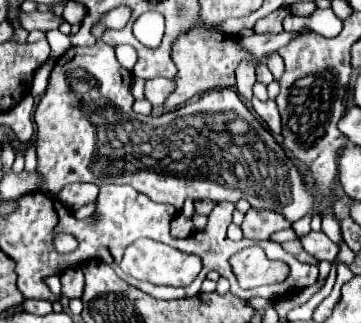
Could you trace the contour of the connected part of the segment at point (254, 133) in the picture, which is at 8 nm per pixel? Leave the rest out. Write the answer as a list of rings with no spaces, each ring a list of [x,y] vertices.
[[[97,41],[93,47],[71,47],[51,71],[47,91],[35,107],[37,123],[37,171],[43,175],[43,187],[47,195],[57,195],[57,191],[67,183],[121,183],[131,185],[137,191],[149,195],[153,201],[169,203],[181,211],[183,201],[189,199],[211,199],[211,201],[231,201],[247,199],[251,207],[279,211],[287,221],[297,221],[307,215],[315,197],[311,189],[303,183],[303,177],[295,165],[287,159],[283,147],[275,143],[273,135],[253,117],[253,113],[243,105],[237,91],[231,87],[205,93],[195,103],[179,107],[173,113],[161,117],[137,115],[131,105],[131,75],[125,87],[121,65],[115,57],[113,47]]]

